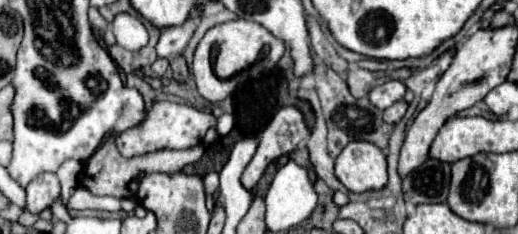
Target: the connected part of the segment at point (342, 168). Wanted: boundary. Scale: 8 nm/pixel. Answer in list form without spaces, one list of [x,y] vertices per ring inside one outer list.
[[[350,142],[338,154],[334,164],[336,178],[350,192],[366,192],[382,188],[388,180],[386,156],[372,142]]]

